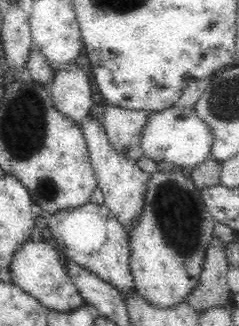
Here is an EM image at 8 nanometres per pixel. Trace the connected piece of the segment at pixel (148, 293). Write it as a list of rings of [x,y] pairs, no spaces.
[[[161,168],[150,175],[144,210],[128,232],[130,270],[137,294],[154,308],[174,308],[200,286],[207,248],[212,242],[216,221],[204,206],[198,188],[182,171]]]

